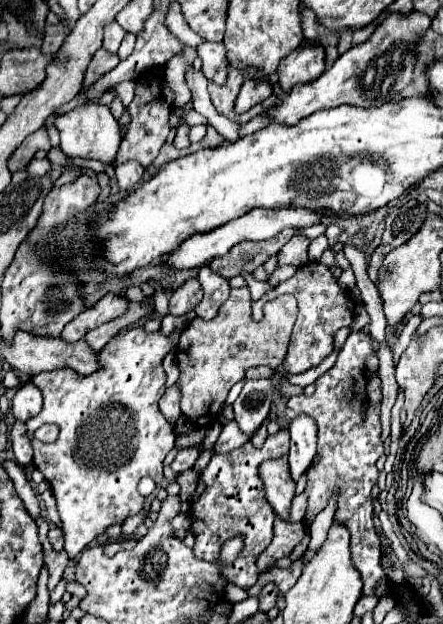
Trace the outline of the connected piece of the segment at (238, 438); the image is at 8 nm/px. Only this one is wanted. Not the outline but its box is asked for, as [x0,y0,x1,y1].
[216,420,252,452]

